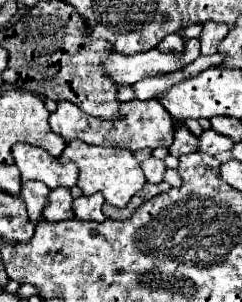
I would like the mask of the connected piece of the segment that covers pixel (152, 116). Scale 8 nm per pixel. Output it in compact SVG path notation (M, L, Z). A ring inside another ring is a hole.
M130 100L122 102L122 118L116 122L102 120L88 116L72 102L58 102L56 112L50 116L50 128L58 132L66 142L70 140L84 140L88 144L100 144L100 146L122 146L126 150L140 150L140 148L158 148L158 146L170 146L170 138L174 136L174 120L166 112L166 108L158 100Z

